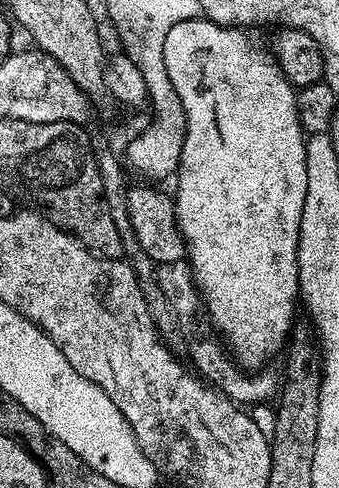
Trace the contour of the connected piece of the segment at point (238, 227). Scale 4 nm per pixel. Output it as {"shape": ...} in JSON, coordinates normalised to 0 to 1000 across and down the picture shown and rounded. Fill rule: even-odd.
{"shape":[[[602,37],[528,45],[504,61],[493,61],[493,86],[481,86],[481,127],[493,135],[493,160],[504,160],[504,176],[516,176],[516,193],[528,193],[558,264],[546,270],[546,289],[534,301],[534,342],[516,355],[522,393],[522,461],[546,490],[546,514],[558,543],[569,549],[569,574],[593,596],[605,637],[628,670],[658,691],[684,732],[726,758],[770,758],[817,719],[844,711],[870,670],[864,637],[882,627],[882,537],[876,506],[888,477],[894,414],[906,406],[906,324],[900,291],[906,273],[888,260],[876,232],[876,189],[844,160],[835,143],[817,133],[817,119],[791,96],[767,98],[723,57],[655,57]]]}

